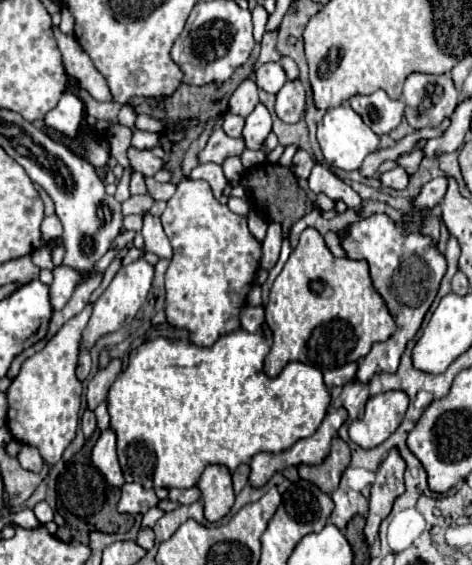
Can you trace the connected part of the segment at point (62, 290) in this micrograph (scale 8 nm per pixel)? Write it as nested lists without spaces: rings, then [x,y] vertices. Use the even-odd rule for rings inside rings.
[[[55,267],[53,269],[53,282],[50,286],[50,303],[54,311],[61,310],[65,307],[65,303],[69,301],[69,297],[73,295],[77,281],[83,277],[85,273],[77,273],[69,267]]]

